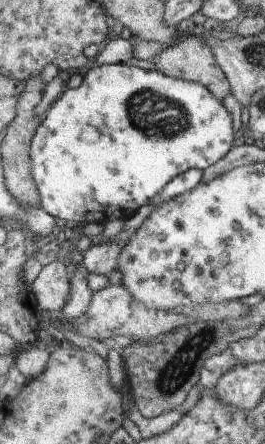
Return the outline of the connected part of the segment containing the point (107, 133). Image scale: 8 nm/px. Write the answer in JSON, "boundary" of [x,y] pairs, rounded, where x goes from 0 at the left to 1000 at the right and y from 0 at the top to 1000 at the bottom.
{"boundary":[[[404,144],[362,146],[336,155],[313,171],[313,185],[291,200],[253,200],[226,218],[208,225],[185,252],[166,259],[158,282],[143,286],[143,295],[117,324],[113,354],[121,360],[121,399],[143,417],[143,435],[151,435],[151,453],[158,468],[223,493],[253,500],[291,500],[302,505],[385,505],[430,493],[475,495],[498,489],[509,477],[540,462],[570,457],[574,448],[596,446],[596,435],[672,394],[702,390],[709,381],[740,378],[774,387],[792,376],[811,374],[838,358],[857,356],[860,345],[879,336],[883,313],[883,277],[875,277],[875,259],[868,250],[845,241],[842,227],[830,227],[800,205],[770,191],[694,178],[657,178],[657,173],[626,171],[604,160],[551,160],[536,151],[513,146],[464,144]]]}

